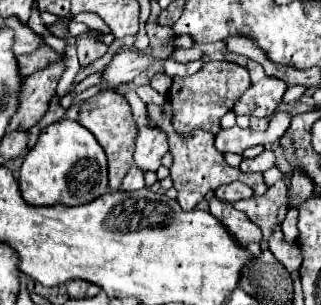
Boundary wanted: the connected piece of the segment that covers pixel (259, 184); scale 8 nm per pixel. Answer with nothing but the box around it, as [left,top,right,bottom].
[148,98,268,210]

